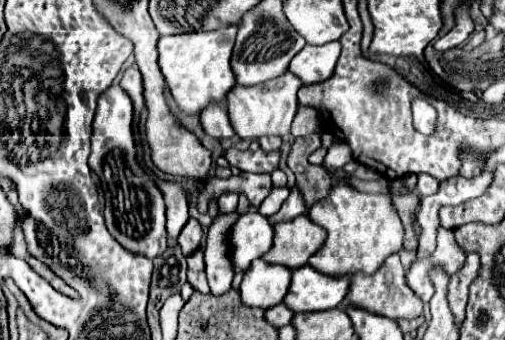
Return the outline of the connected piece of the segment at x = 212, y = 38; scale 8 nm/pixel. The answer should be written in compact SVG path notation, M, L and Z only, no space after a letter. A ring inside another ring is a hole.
M229 25L217 31L191 31L159 39L159 67L171 95L185 113L199 115L209 101L225 99L229 89L235 85L235 73L229 63L235 35L237 27Z

